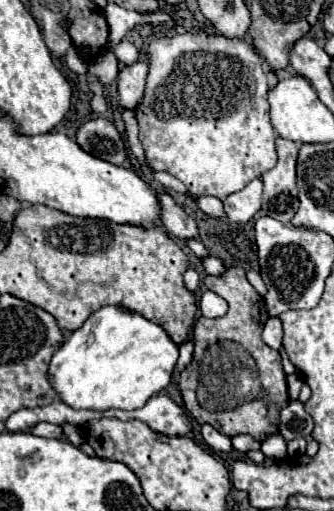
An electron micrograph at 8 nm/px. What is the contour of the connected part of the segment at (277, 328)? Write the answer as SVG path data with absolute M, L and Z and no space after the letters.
M269 318L265 328L263 328L263 342L273 350L281 350L281 338L283 338L281 320L279 318Z

